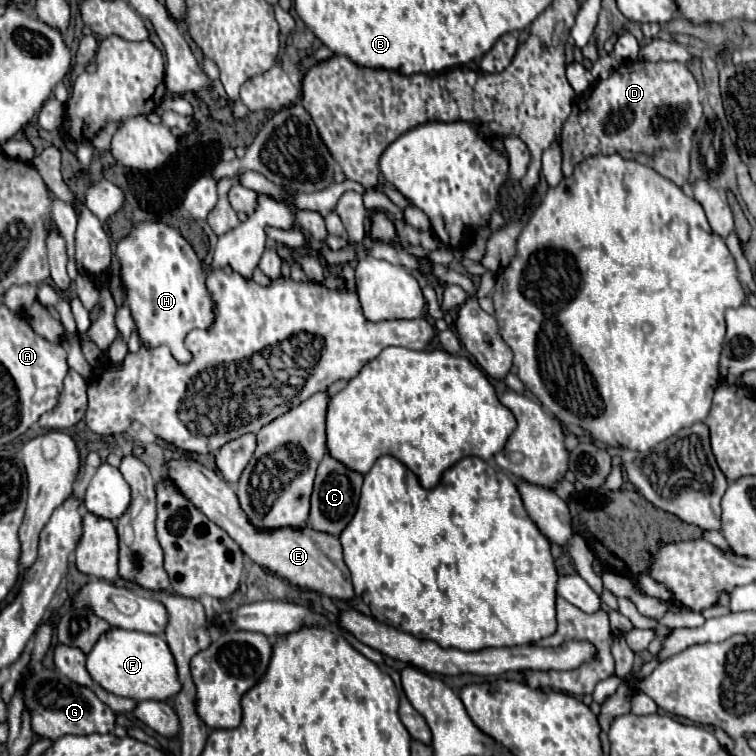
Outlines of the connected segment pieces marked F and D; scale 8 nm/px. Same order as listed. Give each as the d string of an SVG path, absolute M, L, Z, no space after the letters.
M110 629L98 639L98 645L86 657L86 669L92 679L102 685L106 691L130 697L134 701L168 701L174 699L180 691L180 681L176 673L174 657L160 635L126 631L126 629Z
M644 59L634 61L634 65L623 65L606 81L596 83L592 95L586 97L586 113L574 117L562 129L562 173L570 177L572 169L586 157L618 153L624 159L650 165L682 187L688 181L692 137L700 119L698 83L686 65L678 61L650 63Z

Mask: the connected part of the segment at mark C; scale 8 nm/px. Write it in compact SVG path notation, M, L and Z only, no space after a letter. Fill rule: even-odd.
M326 455L318 467L314 493L312 493L312 509L310 509L310 527L318 529L320 533L330 533L338 537L346 525L352 521L358 499L360 499L360 487L362 487L362 475L346 469L342 463L334 461L330 455Z

